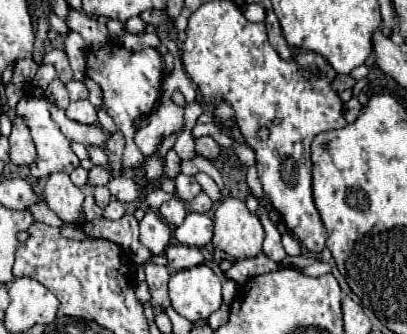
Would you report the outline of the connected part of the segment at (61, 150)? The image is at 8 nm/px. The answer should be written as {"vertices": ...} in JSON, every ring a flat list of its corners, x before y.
{"vertices":[[22,98,16,106,16,114,22,114,26,118,26,124,30,128,32,140,36,144,36,162,30,164,32,176,34,178,46,178,52,172,72,172,74,168,80,166,78,156,70,148,70,140,58,130,58,124,50,118,50,102,48,100,38,100,38,98]]}

